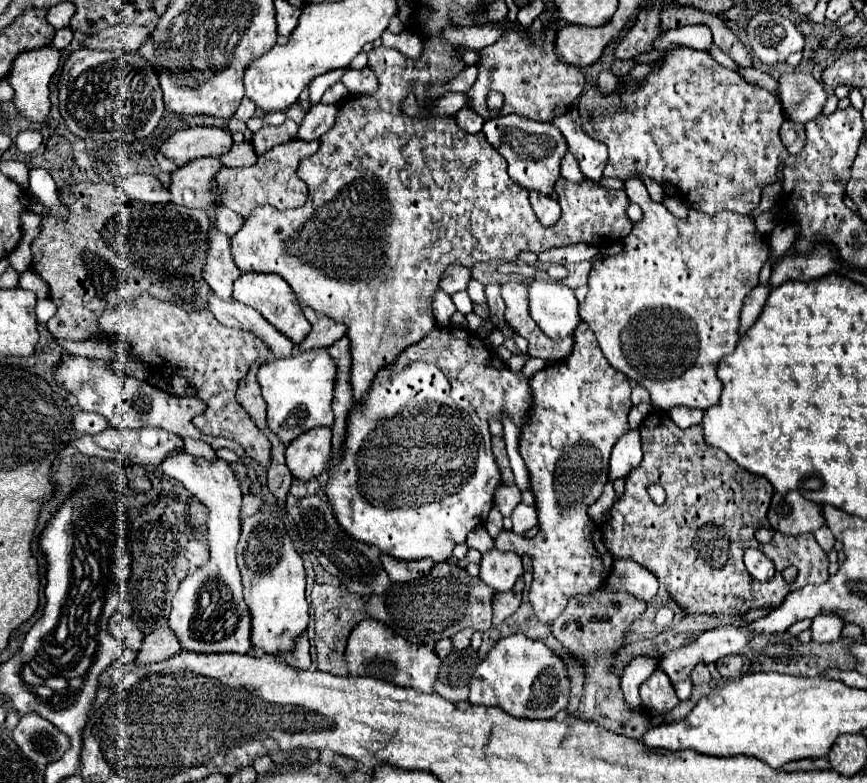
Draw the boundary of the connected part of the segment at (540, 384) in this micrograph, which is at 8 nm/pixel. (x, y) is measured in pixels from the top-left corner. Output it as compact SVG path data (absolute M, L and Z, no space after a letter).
M581 323L575 331L575 345L569 357L547 365L531 377L533 407L529 415L529 425L521 433L519 451L531 475L531 491L535 493L535 507L539 513L539 533L533 539L517 535L513 531L499 531L495 547L499 551L513 551L517 555L529 555L533 559L533 585L529 591L529 603L533 607L535 619L551 625L555 617L567 607L569 599L583 593L595 593L601 589L611 575L611 553L603 545L601 527L591 521L587 509L593 505L601 491L609 471L609 455L617 439L629 431L627 415L633 407L631 403L631 383L629 377L613 369L603 357L595 333L587 323Z

